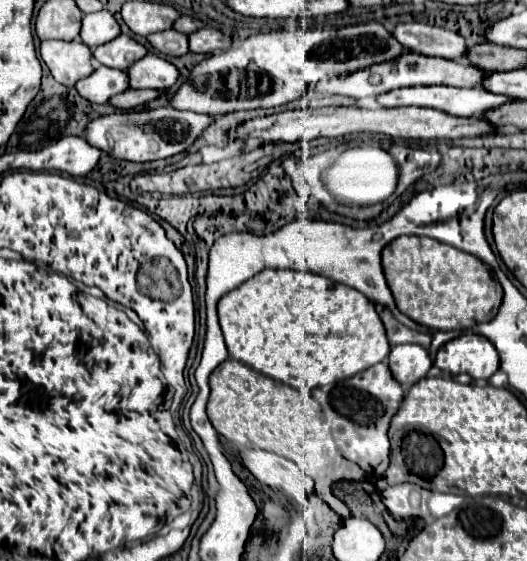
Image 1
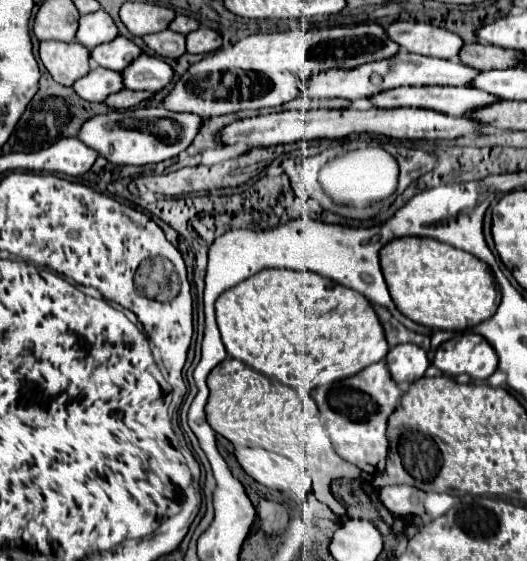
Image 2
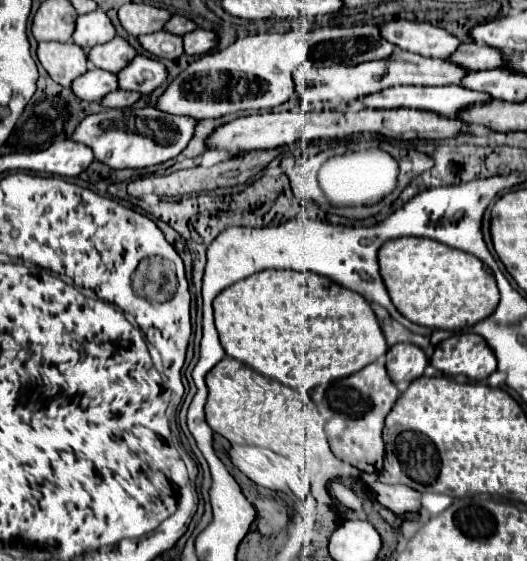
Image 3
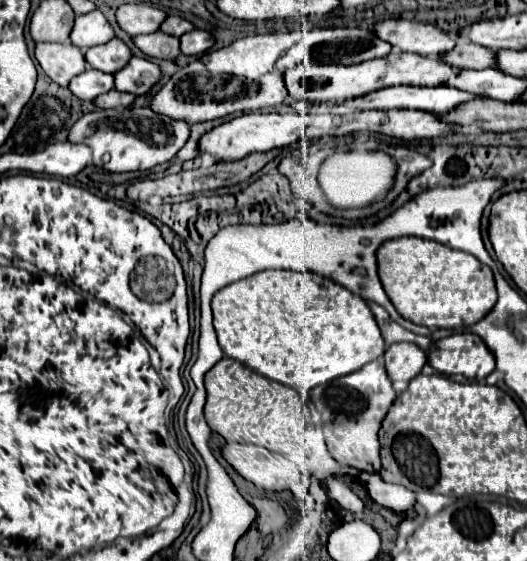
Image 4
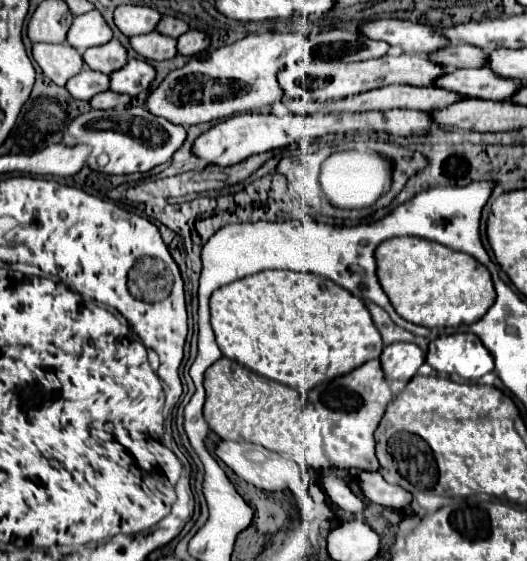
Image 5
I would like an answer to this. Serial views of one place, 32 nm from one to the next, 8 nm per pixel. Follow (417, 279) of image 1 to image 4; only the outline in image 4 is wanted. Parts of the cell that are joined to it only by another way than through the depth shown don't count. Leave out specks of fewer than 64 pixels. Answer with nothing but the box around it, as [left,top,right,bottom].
[376,238,498,328]

